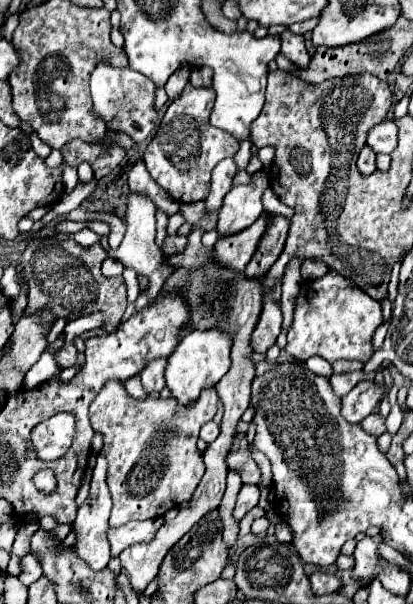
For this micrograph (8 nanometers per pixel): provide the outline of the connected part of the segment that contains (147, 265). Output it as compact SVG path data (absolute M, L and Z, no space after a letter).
M131 193L129 199L127 199L127 213L125 213L125 225L127 225L127 233L125 233L125 239L123 243L119 245L117 251L111 251L109 255L119 259L125 267L133 269L137 275L141 277L147 277L147 287L141 289L135 305L137 309L141 307L147 307L151 299L155 299L161 289L163 289L163 283L165 279L169 277L169 271L173 271L173 267L169 267L169 261L167 257L163 255L163 251L155 245L155 211L157 207L145 197L145 195L135 195Z

